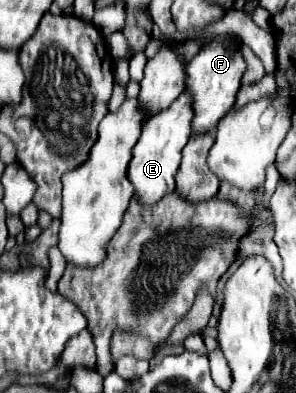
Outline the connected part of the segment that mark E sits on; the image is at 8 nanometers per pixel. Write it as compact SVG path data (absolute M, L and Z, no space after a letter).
M184 91L168 109L156 113L144 123L140 141L132 151L132 161L128 169L128 177L144 205L154 205L156 201L160 201L160 197L174 191L174 177L182 159L182 149L194 133L192 117L192 97Z

